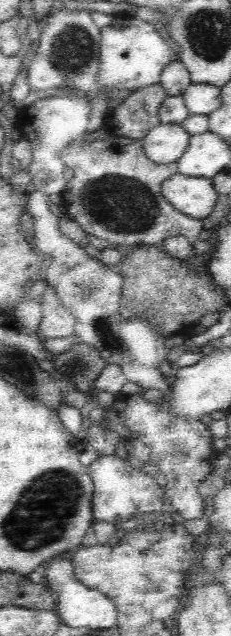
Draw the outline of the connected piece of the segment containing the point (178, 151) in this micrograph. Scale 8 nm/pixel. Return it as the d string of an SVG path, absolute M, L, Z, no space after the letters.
M159 124L143 137L143 151L156 164L170 164L185 153L191 136L181 124Z

